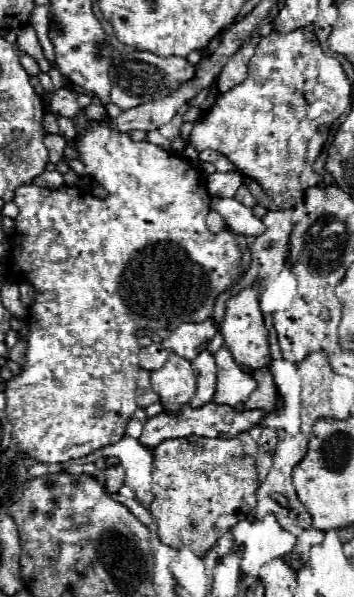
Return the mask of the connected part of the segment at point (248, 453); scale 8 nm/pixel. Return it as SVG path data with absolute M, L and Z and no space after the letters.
M241 432L239 436L229 440L205 436L173 438L153 448L153 502L149 510L157 524L159 540L171 548L179 540L181 544L189 546L199 558L205 556L205 552L211 550L223 534L227 534L239 520L245 520L255 508L255 490L259 486L255 456L257 442L249 432Z

